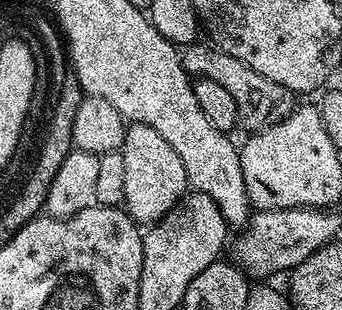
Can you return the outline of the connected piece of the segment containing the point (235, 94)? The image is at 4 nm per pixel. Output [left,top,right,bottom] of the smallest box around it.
[181,40,296,132]

